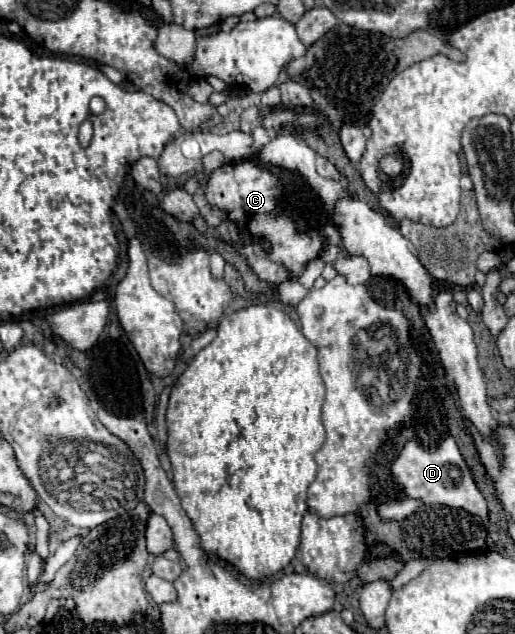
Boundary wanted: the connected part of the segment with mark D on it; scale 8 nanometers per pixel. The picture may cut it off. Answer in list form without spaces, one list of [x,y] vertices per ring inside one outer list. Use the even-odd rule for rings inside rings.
[[[453,436],[443,438],[433,450],[425,448],[423,444],[419,444],[419,440],[411,438],[399,458],[393,462],[391,466],[391,474],[395,478],[395,482],[399,484],[403,498],[419,498],[425,504],[445,504],[445,506],[455,506],[461,510],[467,510],[475,516],[485,518],[487,516],[487,504],[483,494],[477,490],[471,472],[453,440]]]

